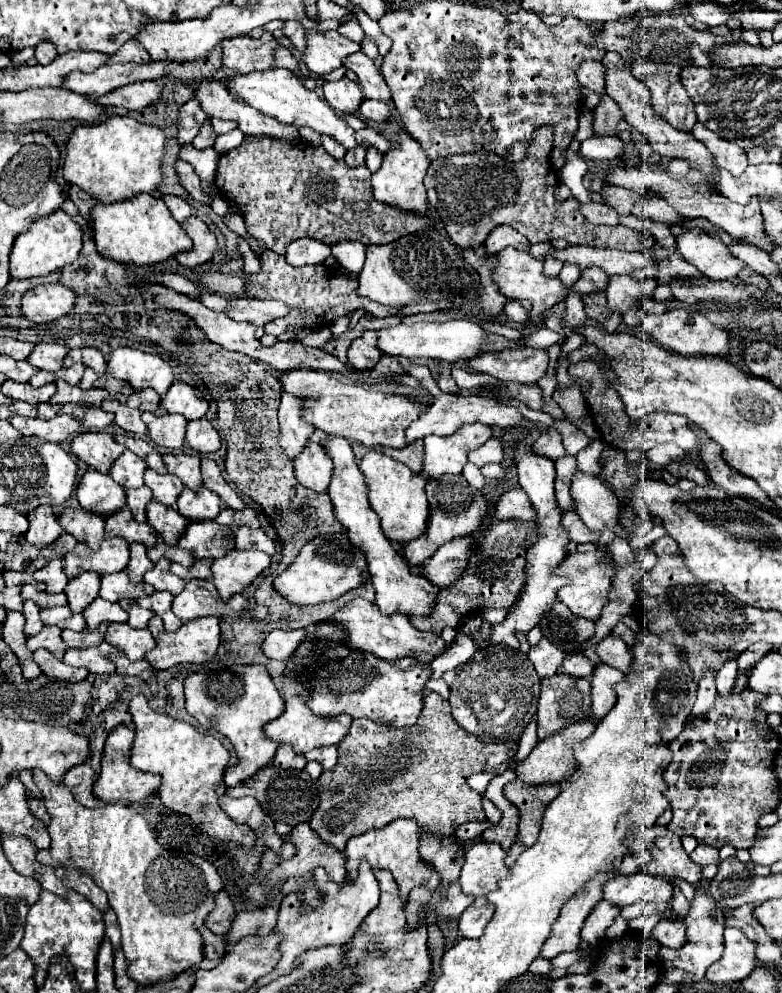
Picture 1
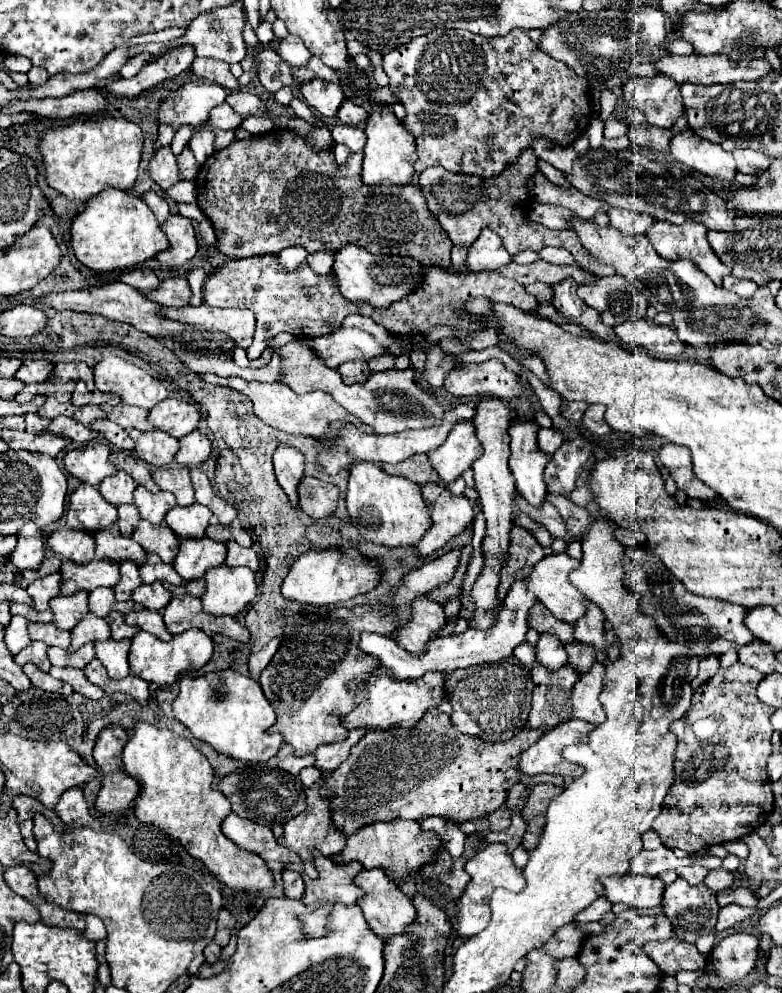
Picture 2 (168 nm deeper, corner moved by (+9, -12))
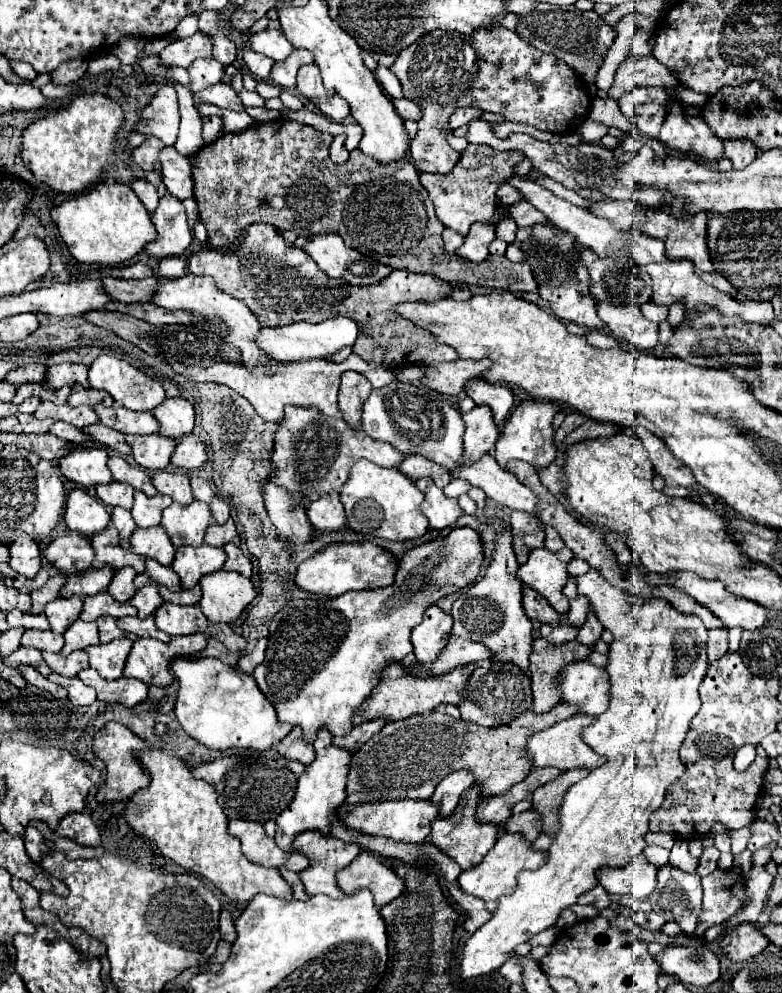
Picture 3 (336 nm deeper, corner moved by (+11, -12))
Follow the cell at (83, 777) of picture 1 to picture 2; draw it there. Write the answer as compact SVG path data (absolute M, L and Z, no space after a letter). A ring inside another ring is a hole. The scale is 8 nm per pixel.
M80 786L70 788L60 796L54 812L58 814L58 818L66 826L92 826L92 824L96 824L96 818L92 818L88 812L88 806L84 802Z

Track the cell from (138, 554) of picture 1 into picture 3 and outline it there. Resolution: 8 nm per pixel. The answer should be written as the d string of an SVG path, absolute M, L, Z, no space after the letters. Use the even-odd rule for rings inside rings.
M126 566L126 568L122 568L122 570L118 570L118 572L114 574L114 578L112 578L112 582L110 582L110 586L108 586L106 592L108 592L114 600L118 600L118 602L128 602L128 600L134 596L134 592L136 592L136 588L134 588L134 578L136 578L134 568Z

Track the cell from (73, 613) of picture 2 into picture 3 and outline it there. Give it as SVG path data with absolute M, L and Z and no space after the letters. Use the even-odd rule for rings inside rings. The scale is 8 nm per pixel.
M70 596L70 598L56 598L54 602L46 604L44 614L50 620L54 634L64 634L66 628L80 618L82 612L82 598Z

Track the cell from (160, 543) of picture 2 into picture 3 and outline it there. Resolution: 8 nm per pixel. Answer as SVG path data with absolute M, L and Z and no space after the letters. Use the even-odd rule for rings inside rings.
M162 526L136 528L130 536L130 550L144 558L154 558L162 566L170 566L174 560L174 546Z

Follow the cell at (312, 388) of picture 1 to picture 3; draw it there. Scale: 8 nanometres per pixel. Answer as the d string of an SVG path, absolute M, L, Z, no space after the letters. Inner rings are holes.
M350 354L344 362L336 364L330 360L306 360L306 364L294 364L294 362L278 362L278 370L274 374L268 374L268 368L258 364L252 370L246 368L244 364L236 364L236 362L216 362L208 368L202 366L188 366L182 368L182 374L188 376L190 380L196 382L218 382L224 384L232 390L236 390L240 396L244 396L254 410L270 422L280 422L284 418L284 406L292 404L292 406L312 406L320 412L324 412L326 416L334 416L334 418L342 418L342 412L338 410L338 386L340 386L340 378L344 372L348 370L356 370L356 372L366 372L368 364L356 356Z

